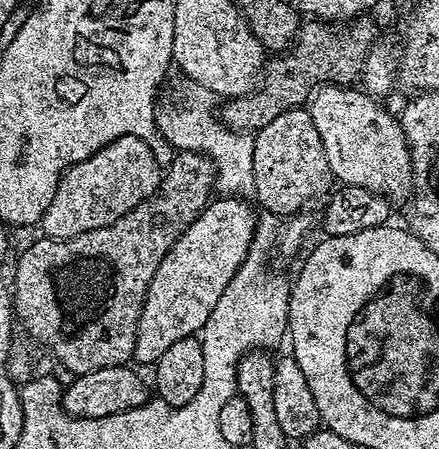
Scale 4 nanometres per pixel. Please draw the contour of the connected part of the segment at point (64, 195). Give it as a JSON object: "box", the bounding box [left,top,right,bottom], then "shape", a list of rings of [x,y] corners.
{"box":[42,135,161,241],"shape":[[[125,135],[67,170],[59,180],[49,211],[45,211],[43,216],[42,236],[67,241],[82,233],[112,225],[121,219],[121,215],[154,197],[159,191],[161,165],[159,169],[159,161],[151,147],[139,137]]]}

